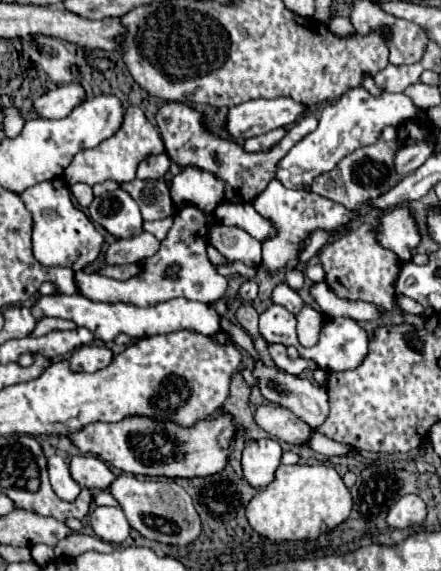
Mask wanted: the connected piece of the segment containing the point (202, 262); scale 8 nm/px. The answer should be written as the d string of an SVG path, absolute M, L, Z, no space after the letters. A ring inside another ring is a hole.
M194 206L180 208L178 214L174 216L172 230L168 232L166 240L162 240L162 244L160 244L160 250L152 258L146 258L140 262L140 266L142 266L140 276L120 282L114 278L104 278L98 274L88 274L88 272L78 270L74 274L76 286L78 286L80 294L84 294L86 298L92 298L92 302L128 302L132 306L154 306L156 302L166 302L166 300L182 296L188 300L214 304L218 298L224 296L228 280L214 270L212 262L206 256L208 232L210 232L212 224L214 224L212 214L204 214L202 210L198 210ZM170 266L178 266L180 270L174 276L168 276L166 270Z

